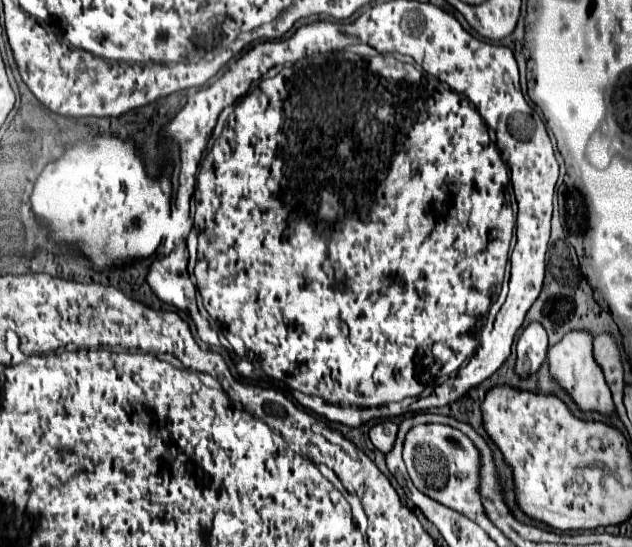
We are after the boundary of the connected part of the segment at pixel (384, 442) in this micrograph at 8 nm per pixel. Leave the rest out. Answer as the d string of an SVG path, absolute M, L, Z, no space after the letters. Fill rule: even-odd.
M382 421L370 429L370 441L382 453L390 453L398 435L398 425L392 421Z

